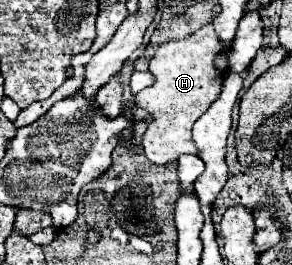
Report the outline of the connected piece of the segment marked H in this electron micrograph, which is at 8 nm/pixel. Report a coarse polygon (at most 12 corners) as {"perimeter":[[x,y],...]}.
{"perimeter":[[212,24],[162,44],[136,94],[142,148],[196,154],[192,124],[218,98]]}

